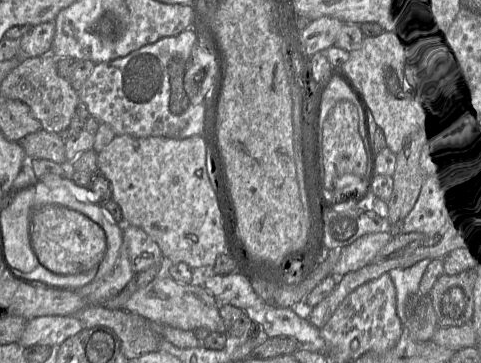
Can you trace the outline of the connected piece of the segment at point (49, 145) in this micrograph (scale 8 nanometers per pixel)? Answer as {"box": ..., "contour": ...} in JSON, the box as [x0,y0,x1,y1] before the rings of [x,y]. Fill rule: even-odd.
{"box":[19,129,68,165],"contour":[[[40,129],[26,135],[19,143],[28,159],[45,159],[60,165],[68,165],[65,156],[65,141],[57,133]]]}

